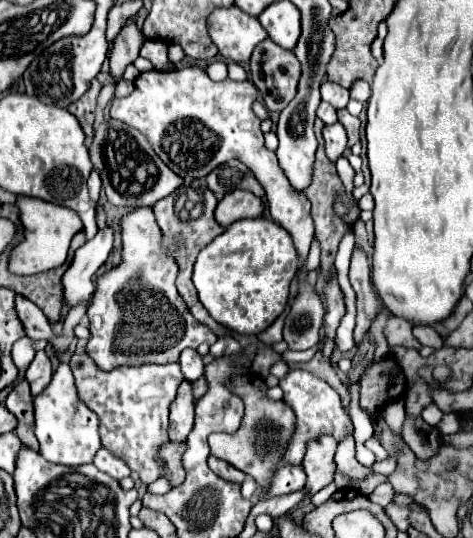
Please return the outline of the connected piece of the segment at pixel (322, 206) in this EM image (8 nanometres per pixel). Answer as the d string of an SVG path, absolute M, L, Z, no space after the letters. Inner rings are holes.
M315 119L315 137L319 141L319 147L317 147L317 159L315 159L315 167L313 167L313 183L311 187L307 187L307 191L303 191L307 195L307 199L311 201L313 209L311 209L311 217L315 221L315 239L319 241L321 245L321 269L323 271L323 277L331 277L331 273L335 271L335 255L337 255L337 249L339 249L339 243L343 239L343 235L351 233L353 231L353 225L357 223L359 219L359 205L357 205L357 199L353 195L349 195L335 171L335 163L329 161L329 157L325 155L325 141L323 141L323 121L321 119ZM341 195L341 199L345 201L345 205L349 207L349 215L345 219L339 219L335 213L333 213L333 201L335 197Z

